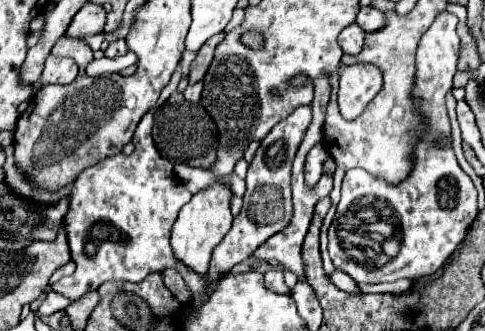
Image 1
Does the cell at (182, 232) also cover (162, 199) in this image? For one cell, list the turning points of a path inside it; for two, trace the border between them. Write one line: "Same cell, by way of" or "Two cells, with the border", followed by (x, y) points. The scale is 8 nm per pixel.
Two cells, with the border (192, 194), (191, 201), (183, 205), (183, 208), (179, 211), (171, 231), (170, 244), (175, 259), (193, 271)

